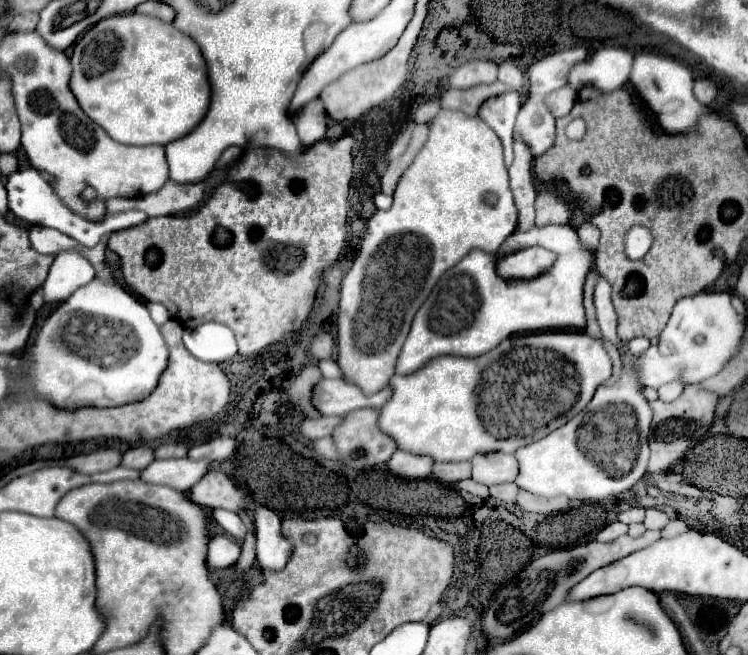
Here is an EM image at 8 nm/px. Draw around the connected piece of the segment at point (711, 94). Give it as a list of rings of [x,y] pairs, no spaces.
[[[701,78],[701,80],[695,80],[695,96],[701,104],[711,104],[713,98],[717,96],[717,88],[711,80],[707,78]]]

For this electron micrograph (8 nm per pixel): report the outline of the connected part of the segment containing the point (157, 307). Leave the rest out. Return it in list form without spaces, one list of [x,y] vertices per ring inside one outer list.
[[[147,302],[147,308],[151,312],[151,318],[157,326],[163,326],[167,320],[169,320],[169,312],[163,304],[153,304],[153,302]]]

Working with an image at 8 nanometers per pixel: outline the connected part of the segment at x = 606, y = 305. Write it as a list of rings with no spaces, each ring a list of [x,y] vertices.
[[[593,264],[591,266],[591,272],[597,274],[597,284],[595,284],[595,310],[597,310],[597,322],[599,322],[599,328],[603,332],[603,336],[609,340],[609,342],[617,342],[617,330],[615,330],[615,324],[617,324],[617,314],[615,314],[615,308],[613,308],[613,302],[611,302],[611,284],[599,274],[597,266]]]

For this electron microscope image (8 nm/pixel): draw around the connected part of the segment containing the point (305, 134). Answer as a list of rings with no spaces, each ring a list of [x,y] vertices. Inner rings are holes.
[[[319,98],[311,100],[305,108],[301,108],[295,114],[293,122],[297,126],[297,134],[299,134],[303,146],[311,146],[311,144],[315,144],[315,142],[325,138],[325,132],[327,132],[325,108],[323,108]]]

